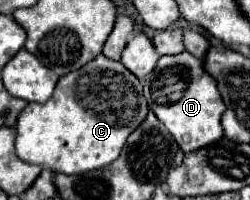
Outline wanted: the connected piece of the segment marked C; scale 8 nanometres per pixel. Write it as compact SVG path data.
M98 55L84 67L60 77L54 95L46 103L28 103L16 125L16 155L28 163L44 165L60 173L86 173L112 163L128 135L146 119L150 107L142 95L142 83L120 61Z

